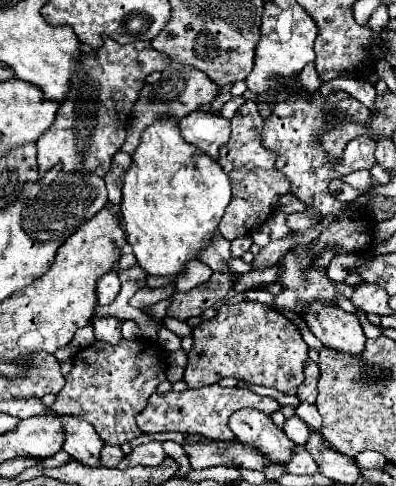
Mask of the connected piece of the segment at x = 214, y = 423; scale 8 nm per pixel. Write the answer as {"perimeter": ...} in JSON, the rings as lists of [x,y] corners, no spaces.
{"perimeter":[[[214,384],[214,386],[204,386],[198,390],[152,394],[148,406],[138,414],[136,422],[142,432],[198,432],[214,440],[234,440],[234,434],[228,426],[228,418],[232,412],[246,406],[254,406],[266,416],[272,416],[274,412],[280,410],[280,404],[272,398],[258,396],[242,388],[222,388]]]}

